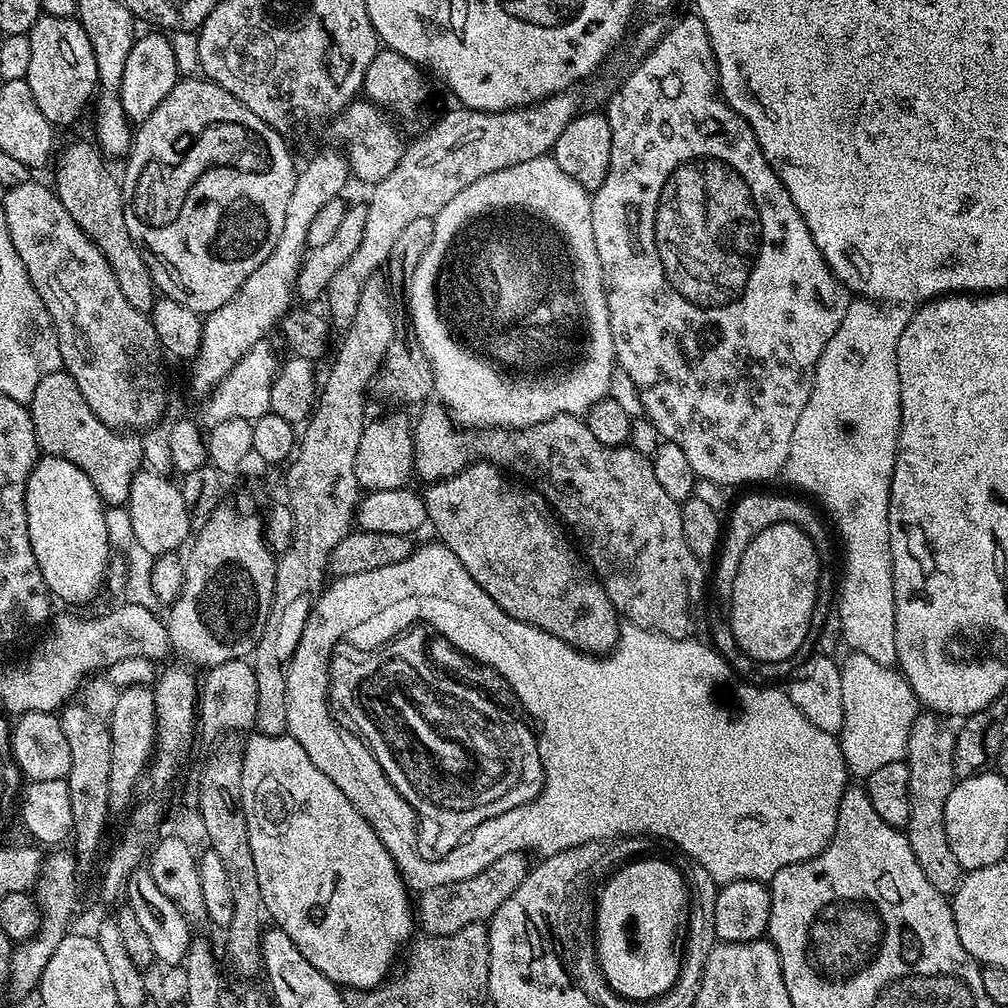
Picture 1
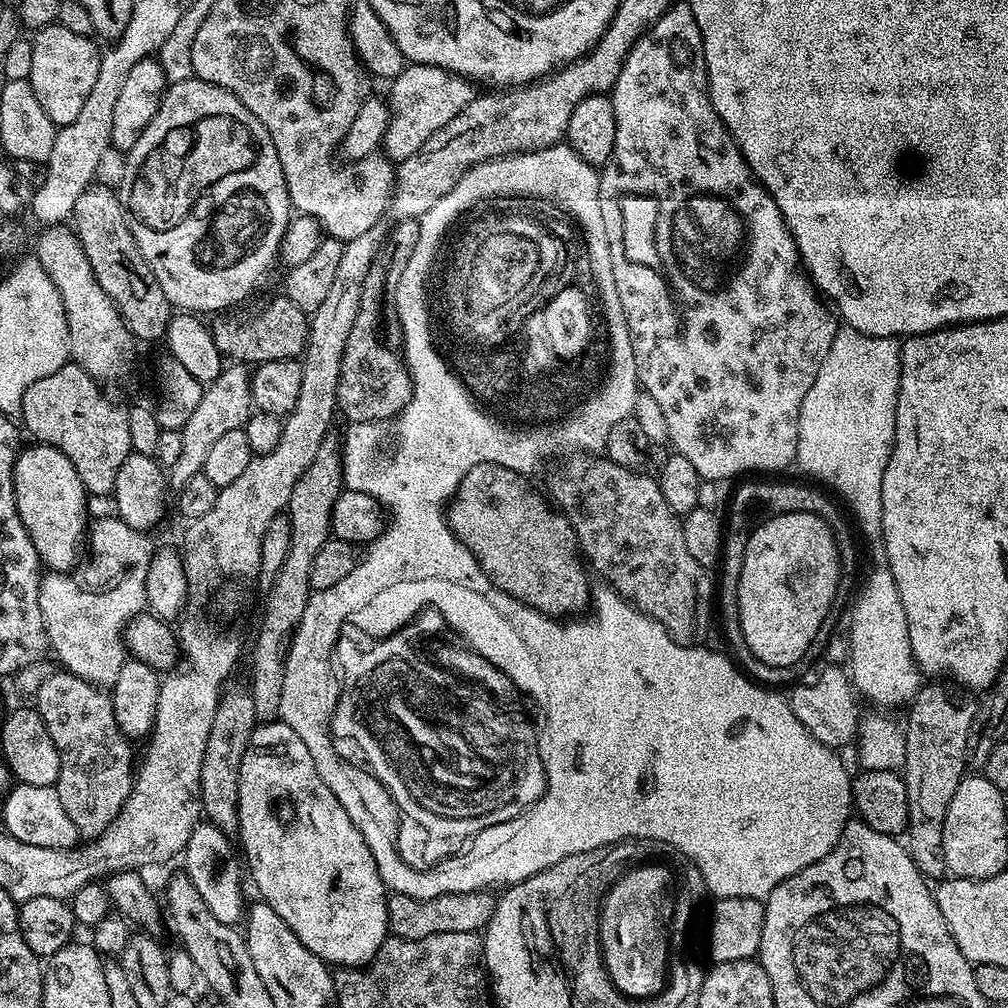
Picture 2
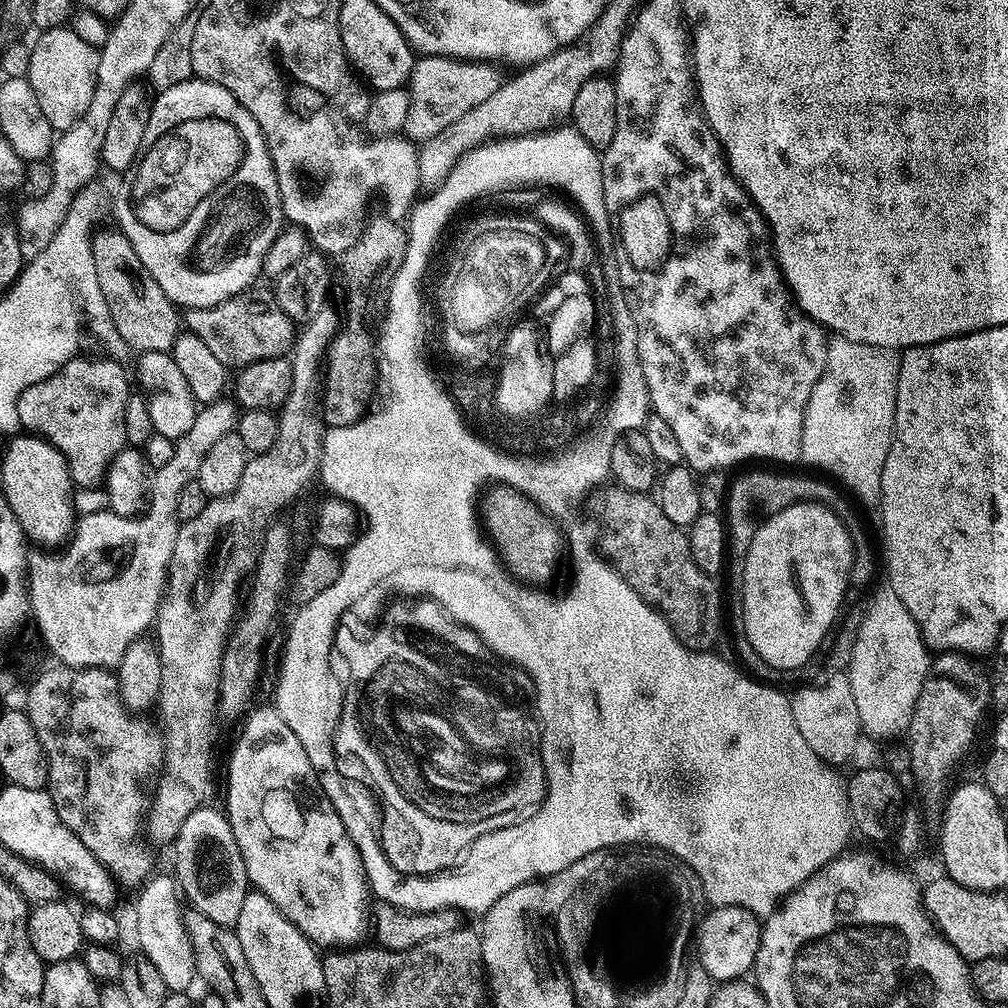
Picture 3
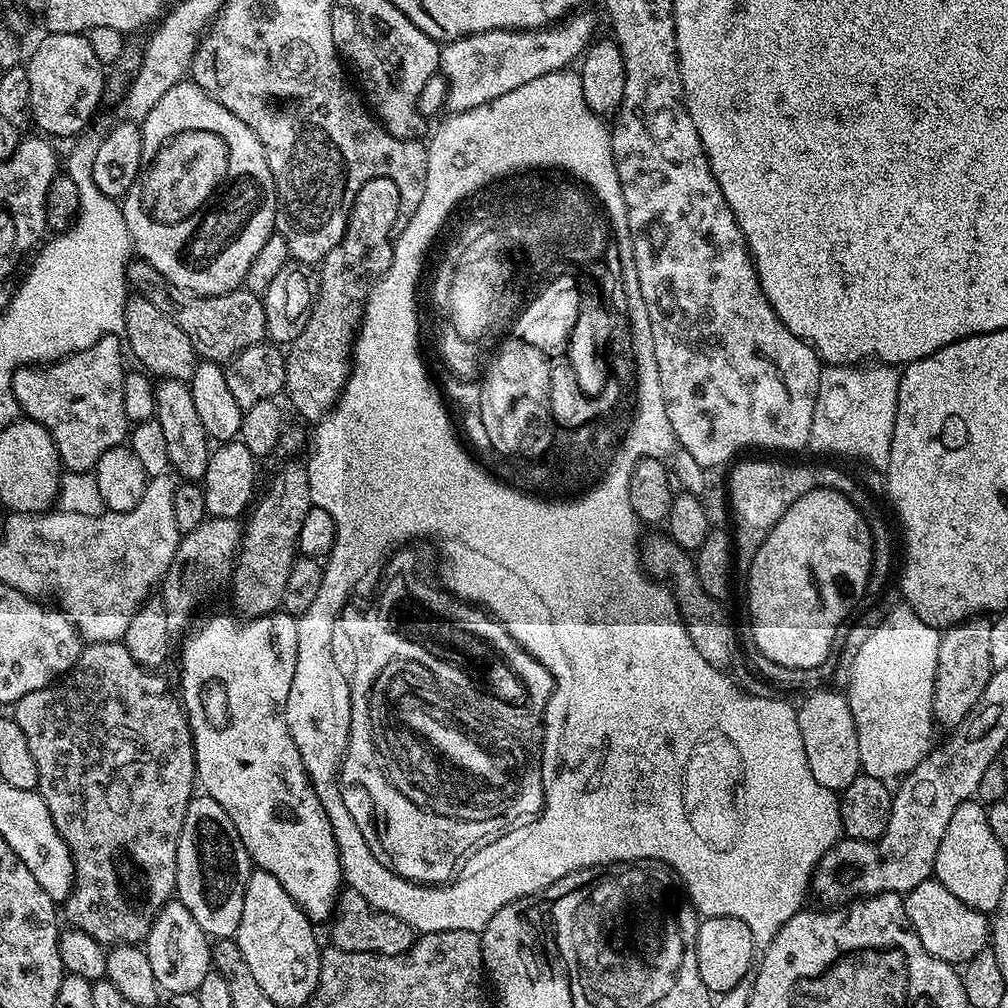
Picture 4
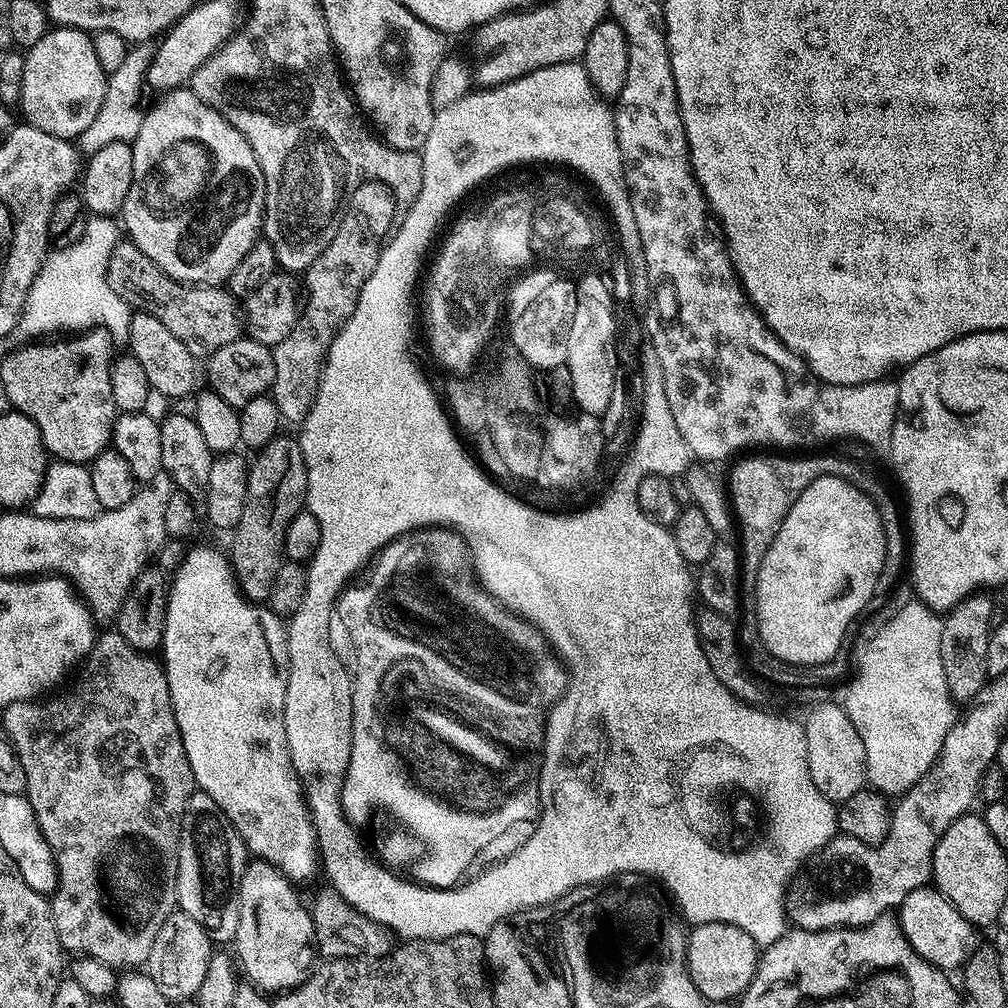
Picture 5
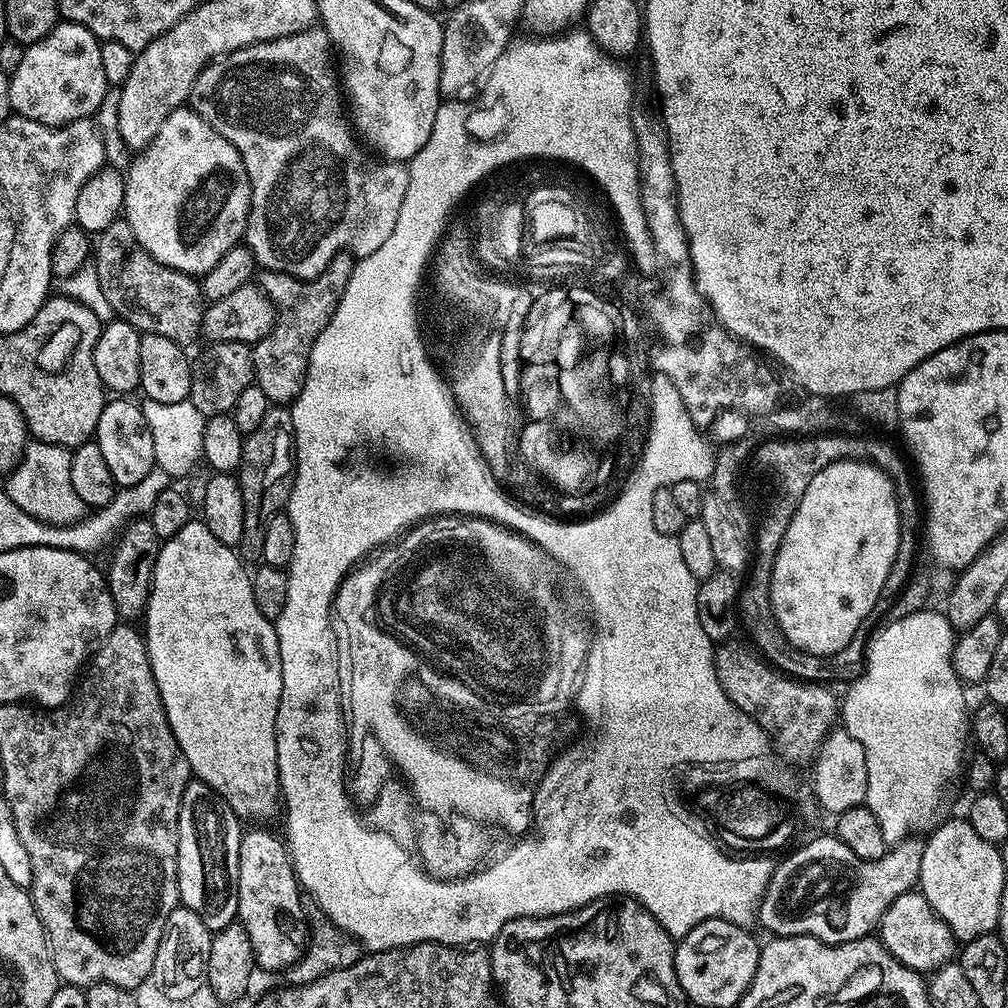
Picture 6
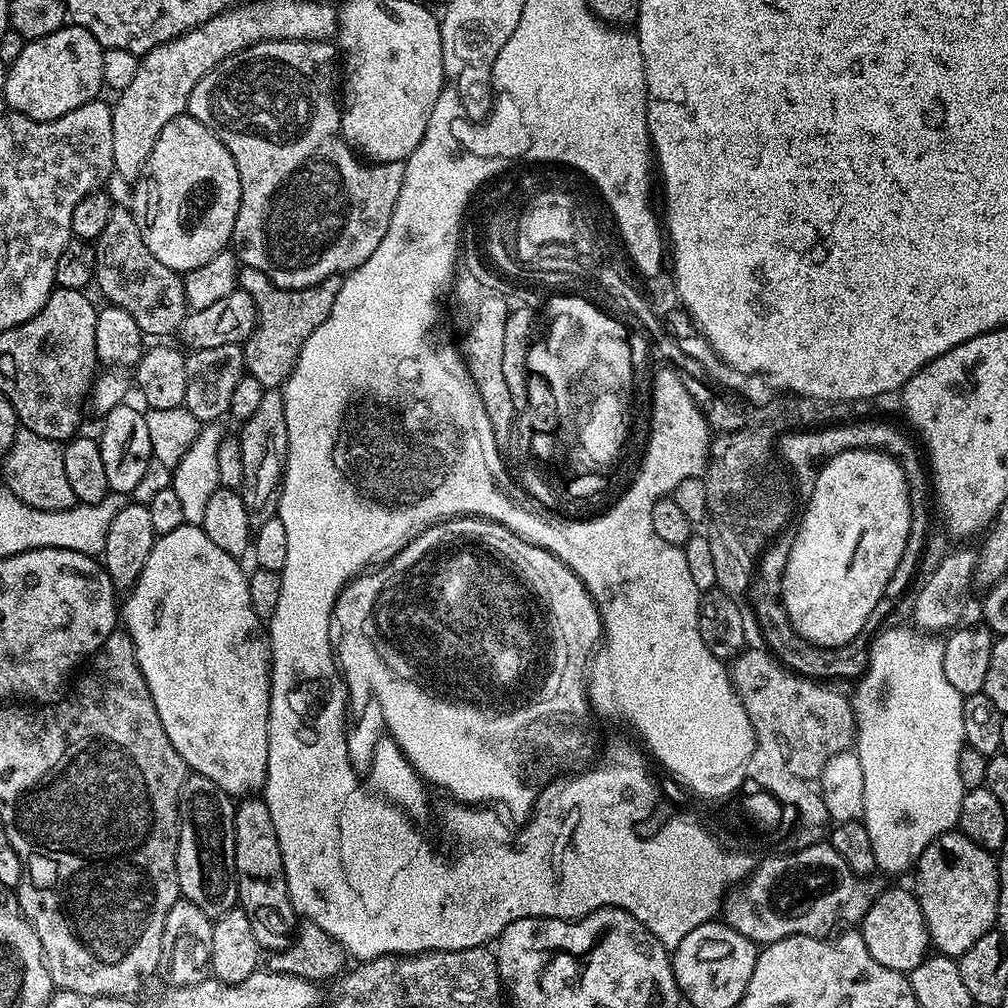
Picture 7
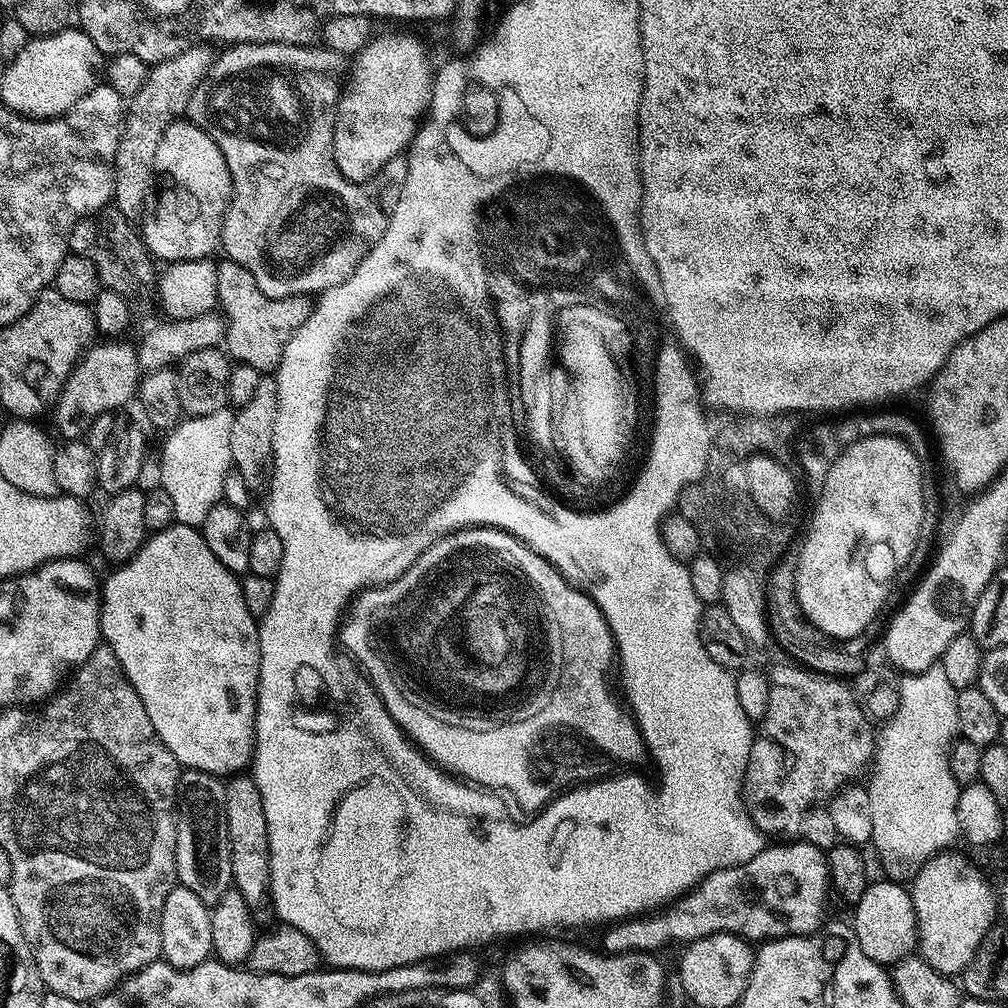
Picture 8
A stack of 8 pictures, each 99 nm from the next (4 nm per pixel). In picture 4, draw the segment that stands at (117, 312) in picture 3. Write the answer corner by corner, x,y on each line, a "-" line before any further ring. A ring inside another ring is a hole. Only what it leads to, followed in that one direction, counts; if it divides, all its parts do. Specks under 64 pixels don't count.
135,294
129,295
124,301
124,335
129,353
136,355
136,360
143,371
156,378
176,379
183,382
191,381
196,369
198,357
192,349
190,338
174,326
174,322
158,306
146,302
146,298

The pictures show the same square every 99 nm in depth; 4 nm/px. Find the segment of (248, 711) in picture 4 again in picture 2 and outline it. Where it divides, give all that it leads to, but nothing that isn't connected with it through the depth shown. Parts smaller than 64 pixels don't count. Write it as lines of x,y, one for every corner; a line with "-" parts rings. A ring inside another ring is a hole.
268,722
252,731
252,744
242,758
238,806
240,807
238,844
242,849
247,871
250,873
251,883
253,880
257,890
260,891
259,899
270,905
274,914
278,914
278,918
282,918
282,922
286,922
286,926
290,926
290,930
294,930
294,934
298,934
298,942
302,942
302,946
306,946
306,950
310,950
310,954
314,954
325,964
335,966
337,969
362,968
372,961
378,954
382,942
387,940
390,935
388,896
382,878
378,874
374,854
370,854
370,846
366,846
358,826
354,826
354,822
350,822
350,814
346,814
346,810
342,810
342,802
338,802
338,798
334,798
334,794
330,794
330,786
326,786
326,782
322,782
322,778
314,766
314,758
310,758
310,750
306,750
302,738
298,738
298,734
294,734
294,730
290,730
290,726
286,726
283,722

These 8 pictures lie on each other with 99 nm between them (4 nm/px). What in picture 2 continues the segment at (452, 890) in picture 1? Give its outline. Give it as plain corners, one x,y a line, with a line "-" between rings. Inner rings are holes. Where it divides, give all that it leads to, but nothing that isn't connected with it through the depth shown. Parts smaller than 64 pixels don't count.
491,891
467,892
439,896
429,900
415,900
409,896
392,894
388,896
388,927
391,935
407,940
430,938
430,934
458,934
459,932
480,932
487,928
496,909
497,897

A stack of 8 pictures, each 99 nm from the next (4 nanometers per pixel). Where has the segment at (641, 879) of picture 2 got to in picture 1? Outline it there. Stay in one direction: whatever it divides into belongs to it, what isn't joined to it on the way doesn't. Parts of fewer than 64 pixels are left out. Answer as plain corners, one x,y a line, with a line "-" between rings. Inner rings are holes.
640,859
613,871
601,887
596,943
600,970
609,987
637,1002
657,1000
674,986
686,939
683,871
668,860

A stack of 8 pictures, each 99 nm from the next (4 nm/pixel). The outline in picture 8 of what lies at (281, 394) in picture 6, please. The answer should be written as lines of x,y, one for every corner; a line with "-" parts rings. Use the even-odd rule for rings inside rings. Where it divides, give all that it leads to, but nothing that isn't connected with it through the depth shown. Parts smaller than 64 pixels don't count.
227,258
221,259
217,268
220,294
218,304
227,317
226,351
229,357
236,364
254,366
254,370
262,374
275,373
279,369
280,359
288,351
290,338
304,325
306,318
310,318
314,307
313,297
270,298
258,290
258,282
254,282
254,274
250,274
250,270

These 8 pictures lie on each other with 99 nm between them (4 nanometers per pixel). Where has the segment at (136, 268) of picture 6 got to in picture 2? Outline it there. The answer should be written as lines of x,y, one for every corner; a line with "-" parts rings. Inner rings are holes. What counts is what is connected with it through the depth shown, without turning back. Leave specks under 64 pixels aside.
277,294
256,317
248,316
239,320
236,314
220,314
211,321
210,327
214,346
218,346
221,357
245,366
257,362
265,364
278,358
295,360
303,357
304,347
308,344
309,313
298,310
294,302
283,294

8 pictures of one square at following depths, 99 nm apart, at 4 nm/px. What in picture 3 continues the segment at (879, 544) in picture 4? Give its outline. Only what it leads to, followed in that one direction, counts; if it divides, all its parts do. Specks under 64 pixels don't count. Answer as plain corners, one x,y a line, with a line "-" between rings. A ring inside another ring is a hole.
776,470
776,471
780,471
780,472
748,472
745,474
745,476
738,477
737,480
733,482
732,489
730,489
728,492
728,516
726,515
726,531
728,534
727,555
730,557
730,559
727,561
727,564
726,564
727,575
730,574
732,575
732,578
738,578
740,577
741,574
744,573
744,567
746,566
746,554
750,550
750,542
754,542
754,534
758,534
758,530
760,529
761,526
763,526
764,522
770,519
770,517
772,517
774,514
778,514
778,510
786,510
786,506
794,506
795,504
825,504
826,507
828,507
830,510
834,510
834,514
838,514
838,518
846,526
846,530
850,534
850,538
852,539
852,551
854,553
854,559
852,562
852,575
850,577
851,587
853,589
866,587
867,584
870,583
871,580
874,579
876,576
876,556
878,560
878,544
877,544
877,541
876,541
876,544
874,541
872,541
872,532
870,529
868,529
868,524
866,521
864,521
863,514
859,512
859,510
861,511
861,509
857,507
855,503
853,503
853,501
850,499
849,493
837,487
837,485
833,483
831,479
821,478
819,475
816,475
817,477
816,476
791,476
791,474
788,473
791,471
788,471
788,470

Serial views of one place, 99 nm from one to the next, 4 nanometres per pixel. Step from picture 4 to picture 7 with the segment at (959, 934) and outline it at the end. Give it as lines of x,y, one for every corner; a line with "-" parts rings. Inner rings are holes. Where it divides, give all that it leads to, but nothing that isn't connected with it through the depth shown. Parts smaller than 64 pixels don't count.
892,888
873,899
862,921
862,935
874,962
882,962
882,966
895,972
913,972
930,952
928,927
919,899
904,888

